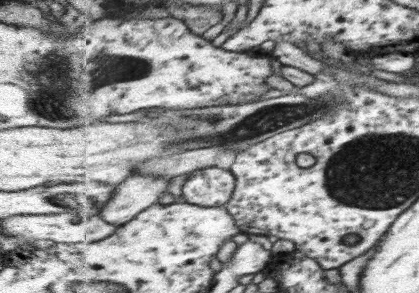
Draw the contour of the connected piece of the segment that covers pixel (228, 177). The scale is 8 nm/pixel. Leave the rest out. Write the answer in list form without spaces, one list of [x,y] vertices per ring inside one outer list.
[[[217,166],[197,170],[186,179],[182,187],[184,200],[202,207],[225,207],[232,199],[237,177],[231,170]]]

